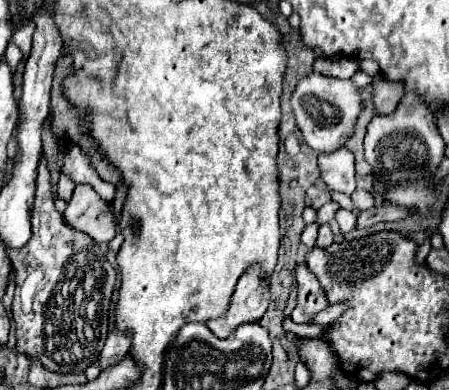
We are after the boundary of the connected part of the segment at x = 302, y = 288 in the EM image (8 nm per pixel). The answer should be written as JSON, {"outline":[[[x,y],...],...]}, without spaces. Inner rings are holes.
{"outline":[[[305,263],[297,265],[295,279],[297,279],[297,307],[293,309],[291,319],[295,323],[307,323],[315,317],[315,313],[325,309],[329,303],[323,295],[323,289],[317,277],[309,271]]]}

